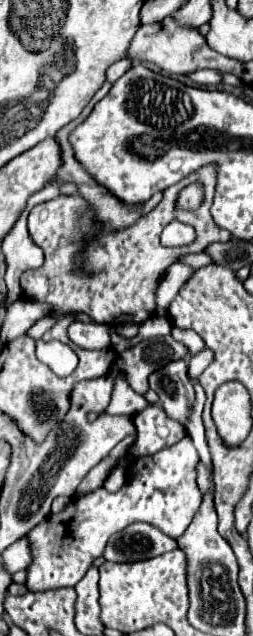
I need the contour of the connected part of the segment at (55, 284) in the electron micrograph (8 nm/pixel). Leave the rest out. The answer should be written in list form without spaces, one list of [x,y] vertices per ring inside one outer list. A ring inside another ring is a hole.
[[[206,164],[194,174],[190,174],[188,180],[182,180],[170,188],[164,190],[164,198],[160,204],[142,216],[136,224],[122,228],[122,230],[100,230],[96,228],[96,212],[94,208],[80,196],[80,194],[60,194],[54,200],[42,202],[28,214],[28,230],[30,238],[44,250],[46,258],[44,264],[36,270],[28,270],[22,274],[20,284],[24,288],[24,296],[40,302],[52,302],[54,312],[60,314],[58,324],[42,336],[44,342],[48,340],[60,340],[68,344],[68,324],[72,322],[74,312],[86,312],[94,320],[120,326],[124,322],[142,324],[156,312],[156,290],[160,286],[162,276],[166,274],[166,268],[174,262],[180,262],[186,254],[200,254],[214,242],[228,242],[232,236],[230,232],[218,228],[210,216],[210,204],[214,198],[214,186],[216,186],[216,166]],[[190,182],[202,182],[204,184],[204,204],[196,212],[178,212],[174,208],[180,188],[184,188]],[[172,220],[180,220],[184,224],[190,224],[196,228],[196,242],[184,248],[168,250],[160,244],[160,234],[166,224]],[[94,230],[94,236],[86,240]],[[82,254],[82,272],[76,274],[74,256]]]

